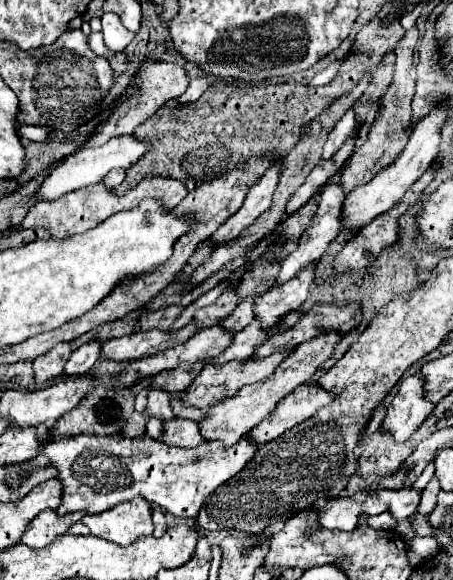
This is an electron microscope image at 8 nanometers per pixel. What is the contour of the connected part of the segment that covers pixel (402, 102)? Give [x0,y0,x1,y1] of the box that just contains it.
[341,27,419,191]

